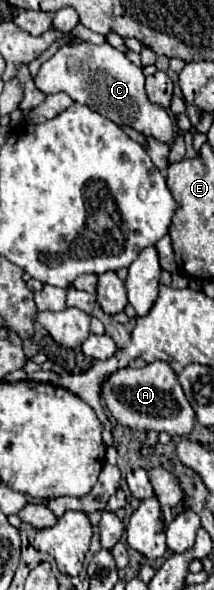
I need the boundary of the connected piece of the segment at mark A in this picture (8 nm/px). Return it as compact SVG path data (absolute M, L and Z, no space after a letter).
M154 361L142 369L132 369L132 367L118 369L102 383L100 397L106 403L106 407L110 409L112 417L120 425L130 427L140 433L166 431L172 437L174 435L186 437L196 425L194 411L174 375L174 371L164 361Z

